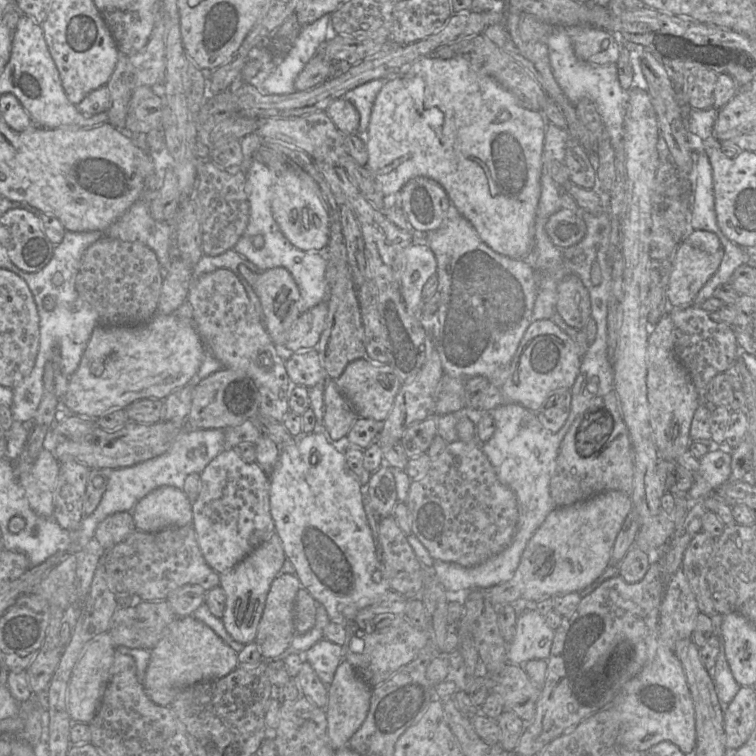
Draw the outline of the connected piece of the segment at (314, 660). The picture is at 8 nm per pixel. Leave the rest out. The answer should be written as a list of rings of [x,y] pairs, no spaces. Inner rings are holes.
[[[321,639],[303,654],[319,679],[329,686],[343,660],[343,647],[329,640]]]

